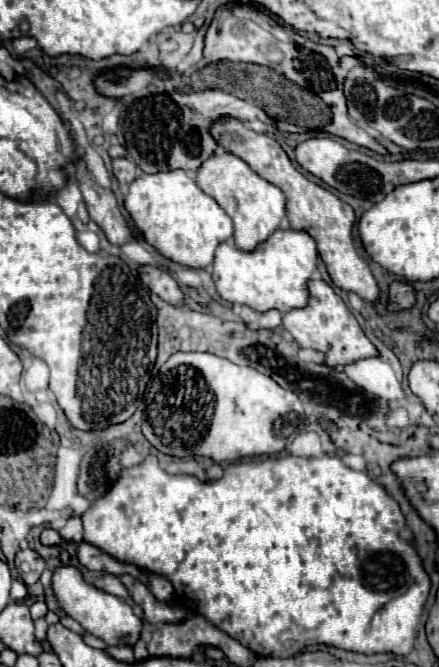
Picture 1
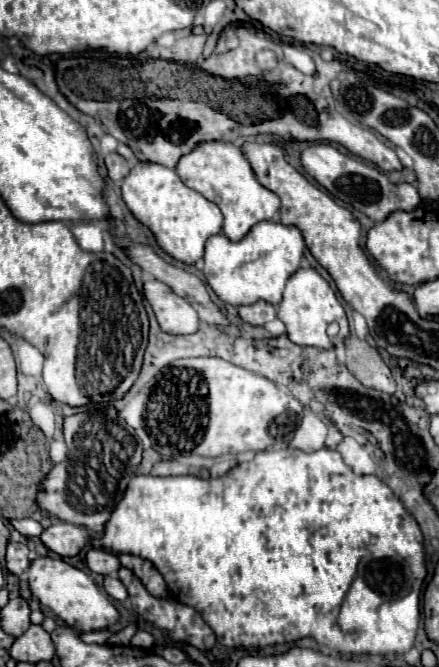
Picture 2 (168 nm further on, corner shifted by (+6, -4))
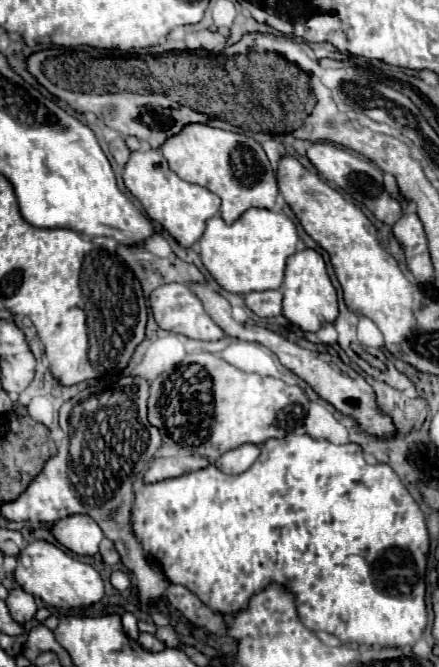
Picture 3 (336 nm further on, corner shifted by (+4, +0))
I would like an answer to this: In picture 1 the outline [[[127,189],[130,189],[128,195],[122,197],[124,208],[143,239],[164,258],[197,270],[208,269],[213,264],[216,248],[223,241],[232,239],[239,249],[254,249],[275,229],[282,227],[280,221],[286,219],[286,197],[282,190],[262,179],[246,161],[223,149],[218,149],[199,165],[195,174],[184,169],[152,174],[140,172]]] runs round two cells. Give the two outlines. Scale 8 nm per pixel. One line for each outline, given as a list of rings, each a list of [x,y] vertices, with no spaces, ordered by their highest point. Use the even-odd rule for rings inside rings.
[[[218,149],[210,157],[198,166],[193,174],[198,187],[210,195],[233,222],[233,242],[242,250],[251,250],[265,241],[275,229],[282,227],[286,219],[286,197],[282,190],[272,185],[266,179],[262,179],[258,173],[236,155],[223,149]]]
[[[184,169],[158,173],[138,173],[127,185],[128,195],[123,196],[124,208],[143,239],[164,258],[193,269],[208,269],[213,264],[220,243],[233,238],[232,218],[206,195],[191,172]]]

